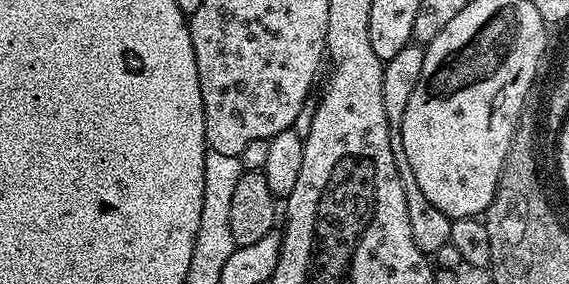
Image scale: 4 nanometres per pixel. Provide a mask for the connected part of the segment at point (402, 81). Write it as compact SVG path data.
M412 43L401 47L393 59L383 66L381 75L381 100L385 102L385 119L389 123L389 147L393 147L393 163L397 163L397 171L401 175L401 187L405 187L405 207L409 207L409 227L413 230L413 243L422 253L435 254L439 248L451 243L452 218L445 215L438 207L433 207L429 199L417 187L417 175L413 175L413 167L409 167L409 158L405 156L405 143L401 143L401 123L405 119L405 107L409 107L409 98L413 95L413 87L417 87L417 79L421 79L421 67L425 63L425 49L422 44Z

